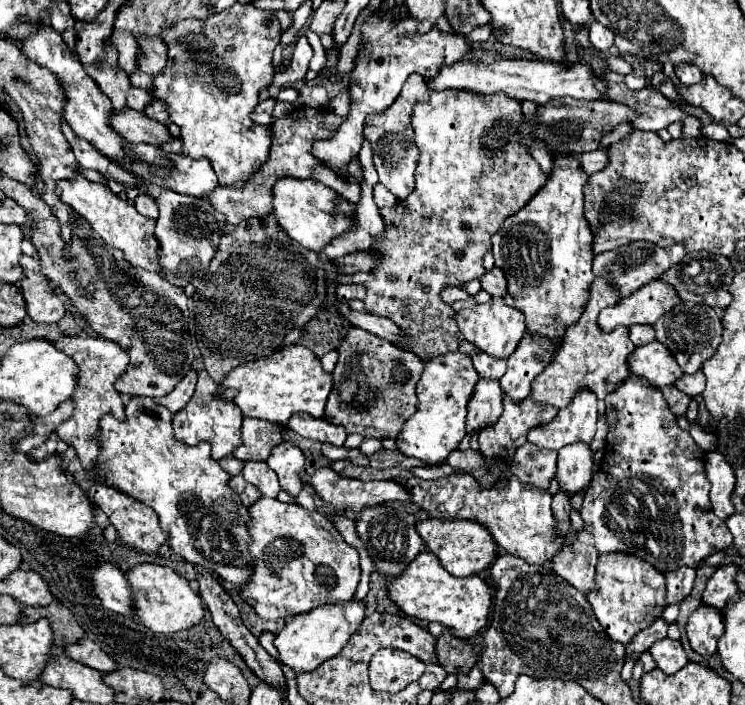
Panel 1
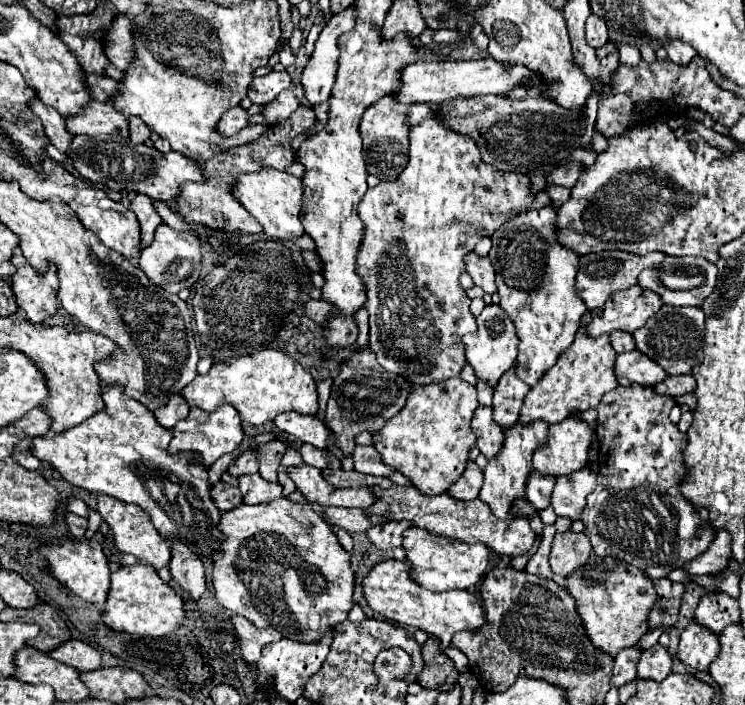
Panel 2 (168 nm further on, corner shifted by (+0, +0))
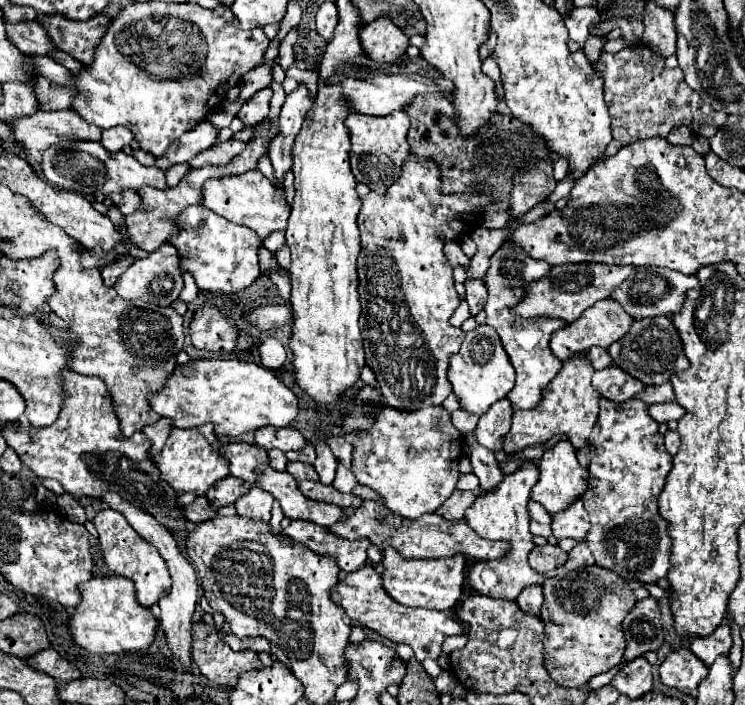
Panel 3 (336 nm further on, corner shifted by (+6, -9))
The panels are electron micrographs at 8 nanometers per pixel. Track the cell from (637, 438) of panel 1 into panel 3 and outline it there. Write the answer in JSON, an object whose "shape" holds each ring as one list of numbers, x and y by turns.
{"shape":[[607,399,599,401,599,419,589,437,589,487,583,495,583,505,591,517,591,531,585,539,595,563,599,567,619,573,625,581,657,583,669,573,669,553,671,537,667,535,667,521,659,515,657,497,665,485,665,477,671,471,671,455,665,453,663,435,657,431,659,423,647,413,647,405,639,399,629,399,625,403,613,403]]}

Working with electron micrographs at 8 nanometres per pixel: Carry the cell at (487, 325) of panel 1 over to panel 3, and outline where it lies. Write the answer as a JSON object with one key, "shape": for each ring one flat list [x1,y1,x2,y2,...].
{"shape":[[479,325,467,333,461,349,455,353,455,357,451,357,447,377,457,395,459,409,479,417,485,415,495,401,505,399,515,383,513,365,509,363,509,357,499,341,499,335,489,325]]}

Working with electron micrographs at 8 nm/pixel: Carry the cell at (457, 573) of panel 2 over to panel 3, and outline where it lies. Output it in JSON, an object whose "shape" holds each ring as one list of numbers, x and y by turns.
{"shape":[[383,549,381,579,387,595,405,607,427,607,437,611,451,609,459,597,465,581,465,559,463,555,447,559,403,559,395,549]]}

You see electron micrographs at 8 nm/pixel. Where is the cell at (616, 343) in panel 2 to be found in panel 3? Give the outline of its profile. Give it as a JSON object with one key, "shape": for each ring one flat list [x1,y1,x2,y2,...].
{"shape":[[591,347,591,349,585,353,585,357,589,357,589,361,591,361,591,365,593,365,595,369,605,369,605,367,613,365,609,353,607,353,605,349,601,349,601,347]]}

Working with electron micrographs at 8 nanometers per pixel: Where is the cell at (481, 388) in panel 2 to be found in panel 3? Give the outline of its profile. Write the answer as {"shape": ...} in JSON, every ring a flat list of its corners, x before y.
{"shape":[[455,411,451,415,451,423,455,425,455,429,459,429,459,433,469,433,475,429,479,417,477,415,471,415,471,413,463,413,463,411]]}

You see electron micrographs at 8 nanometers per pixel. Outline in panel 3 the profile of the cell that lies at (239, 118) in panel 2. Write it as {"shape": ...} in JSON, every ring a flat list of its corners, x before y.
{"shape":[[203,121,195,129,183,133,183,137,179,137,179,141,175,141,171,149,167,149,167,157,157,157,155,167,167,171,171,165,187,163,201,151,209,149,215,143,215,139,217,139,217,129,211,127,207,121]]}

